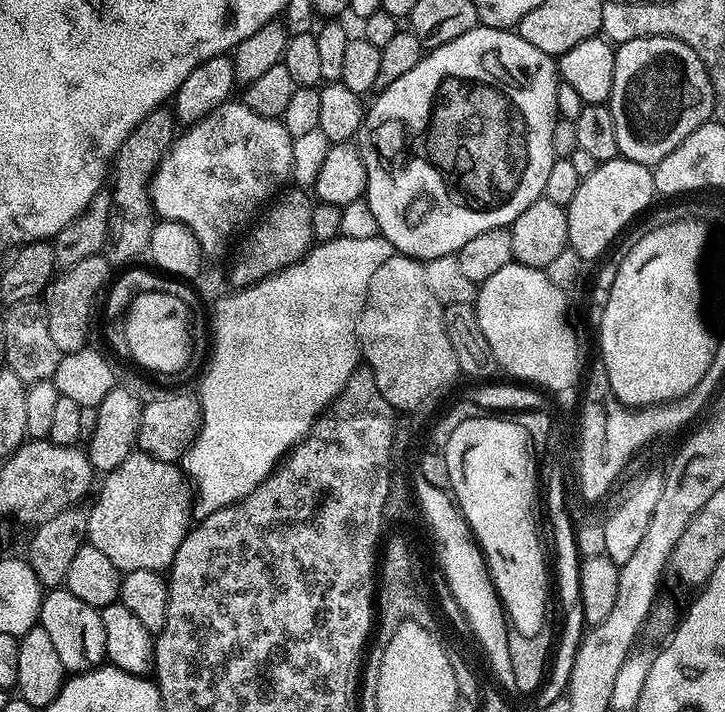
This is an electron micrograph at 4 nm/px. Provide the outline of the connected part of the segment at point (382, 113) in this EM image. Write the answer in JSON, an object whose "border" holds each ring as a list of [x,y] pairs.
{"border":[[[478,26],[474,30],[470,30],[466,34],[462,34],[462,38],[454,38],[454,42],[446,42],[446,46],[438,46],[431,49],[421,60],[418,66],[414,66],[414,70],[409,70],[407,74],[402,74],[402,78],[398,78],[398,82],[393,82],[391,86],[379,89],[377,98],[373,104],[367,105],[364,114],[364,125],[360,128],[358,137],[358,147],[364,165],[366,166],[366,174],[368,175],[368,191],[366,193],[366,201],[369,204],[370,210],[374,212],[374,218],[377,219],[377,226],[379,228],[379,235],[384,236],[392,243],[393,249],[401,256],[412,256],[415,260],[421,262],[426,260],[433,260],[439,256],[451,256],[460,251],[462,246],[466,246],[466,242],[470,242],[470,238],[475,238],[478,234],[483,234],[485,230],[494,230],[495,228],[509,227],[514,218],[518,218],[518,214],[522,214],[522,210],[526,210],[526,206],[530,206],[530,202],[541,199],[544,194],[544,187],[546,186],[546,177],[550,174],[550,166],[552,161],[557,159],[552,149],[552,139],[554,138],[554,126],[558,119],[556,111],[556,85],[558,83],[558,64],[553,57],[548,56],[542,50],[538,50],[538,46],[530,46],[530,42],[526,42],[526,38],[522,38],[519,31],[505,30],[502,28],[485,28]]]}

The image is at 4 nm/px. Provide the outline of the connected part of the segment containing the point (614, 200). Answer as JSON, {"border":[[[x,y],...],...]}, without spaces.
{"border":[[[623,158],[597,163],[594,174],[581,179],[578,194],[574,194],[574,198],[566,206],[570,247],[584,262],[598,259],[604,251],[607,253],[613,247],[612,239],[651,202],[652,196],[656,195],[652,168],[649,165]]]}

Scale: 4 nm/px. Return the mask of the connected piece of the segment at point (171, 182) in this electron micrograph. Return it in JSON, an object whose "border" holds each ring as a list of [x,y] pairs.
{"border":[[[243,102],[218,106],[197,124],[185,127],[156,168],[150,183],[155,215],[185,224],[198,238],[205,257],[222,255],[283,184],[293,179],[292,146],[292,135],[279,119],[254,114]]]}

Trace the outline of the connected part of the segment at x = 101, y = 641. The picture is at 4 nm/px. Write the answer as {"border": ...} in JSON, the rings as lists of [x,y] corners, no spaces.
{"border":[[[53,588],[41,599],[38,624],[46,630],[46,634],[50,634],[65,673],[89,672],[105,663],[106,630],[102,626],[100,609],[86,606],[82,598],[74,598],[74,594],[70,594],[67,588]]]}

